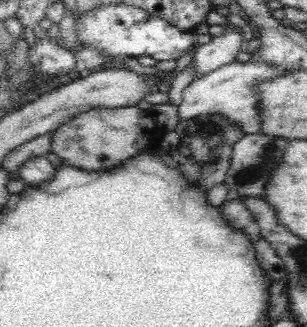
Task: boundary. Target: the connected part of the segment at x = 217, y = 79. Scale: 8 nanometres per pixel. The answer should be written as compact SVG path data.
M235 59L226 66L198 77L184 88L183 101L178 106L179 118L182 121L201 116L201 114L220 114L238 124L247 135L259 134L262 129L255 87L265 80L281 78L281 76L287 76L291 73L283 67L256 64L251 60L241 62Z

